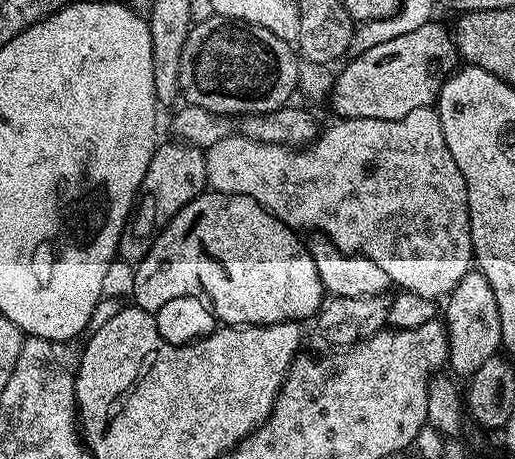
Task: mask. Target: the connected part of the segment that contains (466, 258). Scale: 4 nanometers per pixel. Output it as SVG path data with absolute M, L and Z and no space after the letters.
M430 106L413 108L409 116L401 116L401 120L373 120L372 118L345 118L335 120L331 127L324 129L316 137L314 142L307 143L302 148L293 146L278 146L268 142L255 142L252 138L232 136L225 140L219 140L213 144L213 148L205 151L205 172L207 173L208 187L216 194L240 194L249 196L261 204L277 220L285 223L290 230L304 232L303 230L315 230L322 237L335 245L345 254L358 254L361 258L373 260L377 268L385 271L385 276L400 291L416 294L422 298L432 300L446 299L451 290L465 276L467 270L473 266L473 251L471 249L471 221L469 220L469 204L467 203L467 189L465 188L465 176L461 176L461 168L457 168L457 160L449 152L449 144L445 144L445 132L441 132L441 120L438 109Z

